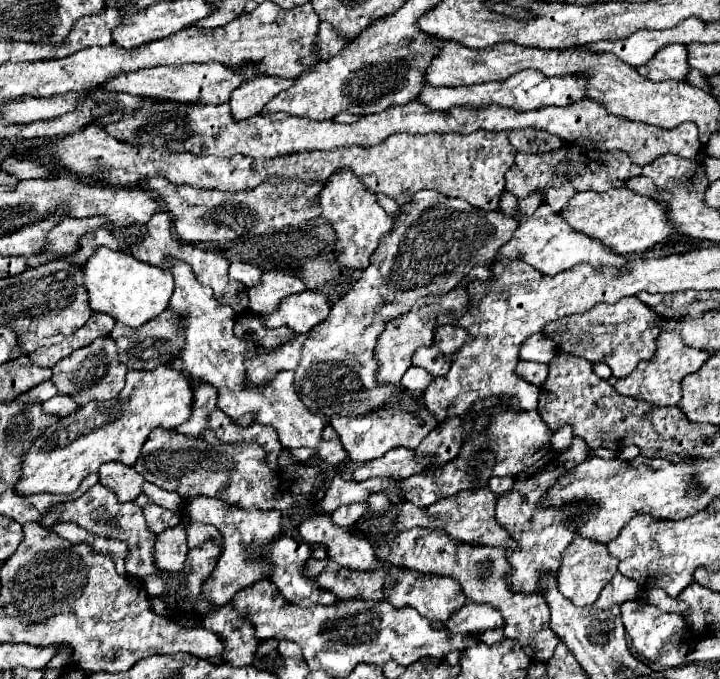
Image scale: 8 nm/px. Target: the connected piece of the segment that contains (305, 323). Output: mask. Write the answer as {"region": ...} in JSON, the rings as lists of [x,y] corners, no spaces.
{"region":[[[306,289],[302,293],[290,295],[290,299],[284,299],[278,311],[274,311],[272,315],[264,315],[264,325],[268,329],[286,325],[294,333],[306,333],[318,323],[322,323],[322,319],[326,319],[328,313],[330,303],[326,295],[320,291]]]}

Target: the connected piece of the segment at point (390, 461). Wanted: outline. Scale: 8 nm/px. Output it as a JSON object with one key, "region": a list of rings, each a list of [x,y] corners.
{"region":[[[394,447],[386,455],[382,455],[380,459],[374,459],[374,461],[360,465],[354,471],[354,481],[366,481],[366,479],[374,479],[374,477],[402,481],[402,479],[408,479],[410,475],[422,473],[428,465],[430,465],[430,461],[416,463],[412,449]]]}

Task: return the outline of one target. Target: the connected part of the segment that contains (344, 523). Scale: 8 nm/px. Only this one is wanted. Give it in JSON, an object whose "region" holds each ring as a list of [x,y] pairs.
{"region":[[[352,503],[346,507],[338,507],[338,511],[334,511],[334,515],[332,515],[332,523],[336,527],[350,529],[366,511],[368,511],[366,503]]]}

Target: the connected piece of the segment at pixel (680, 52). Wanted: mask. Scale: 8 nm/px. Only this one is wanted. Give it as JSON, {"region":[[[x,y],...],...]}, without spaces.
{"region":[[[668,45],[650,63],[636,69],[640,75],[648,77],[650,81],[682,81],[686,79],[690,67],[686,59],[686,47],[684,45]]]}

